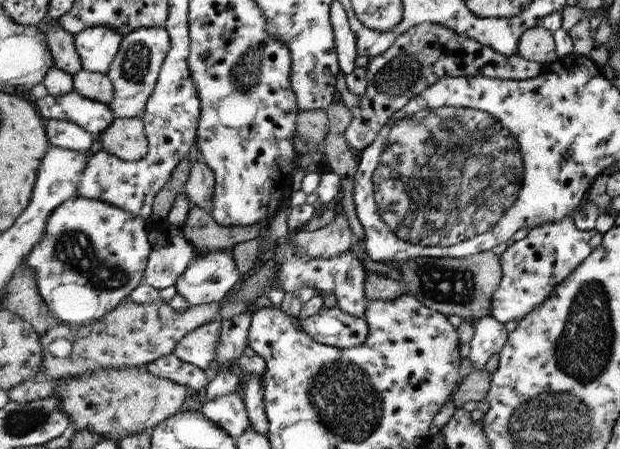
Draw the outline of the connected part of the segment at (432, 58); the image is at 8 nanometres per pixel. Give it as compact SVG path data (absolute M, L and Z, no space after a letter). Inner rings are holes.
M437 23L416 25L399 36L385 53L369 59L368 85L359 106L351 109L352 120L345 131L347 144L354 152L371 146L391 117L425 89L437 84L437 79L469 75L523 81L538 77L542 69L543 65L537 61L527 61L518 54L507 57L446 26Z

